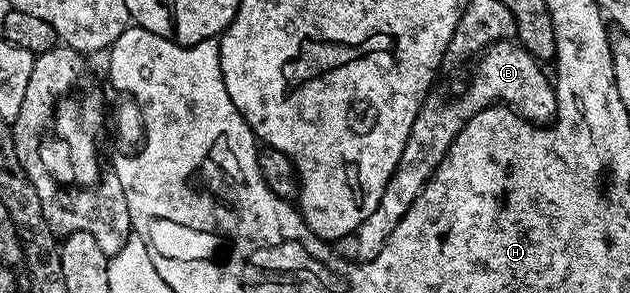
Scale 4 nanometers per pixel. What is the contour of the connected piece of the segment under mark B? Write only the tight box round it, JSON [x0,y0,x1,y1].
[356,41,557,262]

